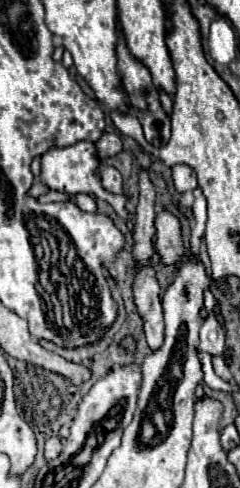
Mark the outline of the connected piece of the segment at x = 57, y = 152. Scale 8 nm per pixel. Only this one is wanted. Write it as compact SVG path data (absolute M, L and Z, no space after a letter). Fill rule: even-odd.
M79 141L65 149L51 149L41 157L41 181L47 183L51 189L65 193L93 193L95 197L109 201L117 213L127 213L123 207L125 199L111 195L101 187L99 167L101 167L101 159L97 155L97 147L91 141Z

